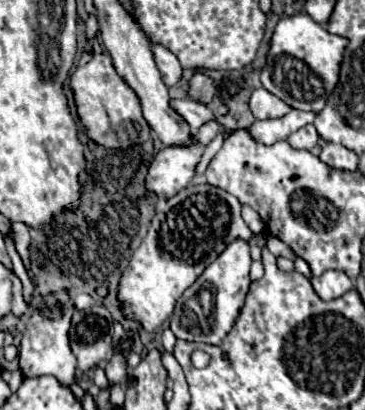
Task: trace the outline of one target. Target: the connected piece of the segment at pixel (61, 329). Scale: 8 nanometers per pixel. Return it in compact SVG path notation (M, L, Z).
M52 292L44 298L44 304L54 310L54 314L38 314L38 308L32 312L24 336L22 336L22 346L20 346L20 368L24 370L24 376L42 376L42 374L52 374L56 376L64 386L74 384L74 370L76 370L76 356L72 354L70 348L70 320L74 314L74 304L70 300L70 292Z

